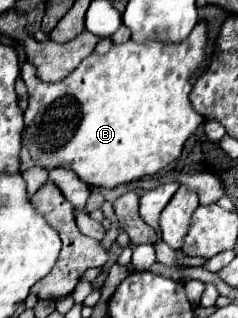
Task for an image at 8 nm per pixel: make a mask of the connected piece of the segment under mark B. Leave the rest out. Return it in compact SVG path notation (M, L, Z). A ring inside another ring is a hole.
M200 21L182 43L148 39L146 43L126 41L112 45L106 55L88 55L66 79L44 83L36 77L34 67L24 63L22 79L28 89L28 109L24 111L22 133L22 169L40 167L70 167L84 183L114 189L118 185L156 175L182 153L184 143L196 131L204 117L192 109L188 93L190 77L206 63L206 23Z

